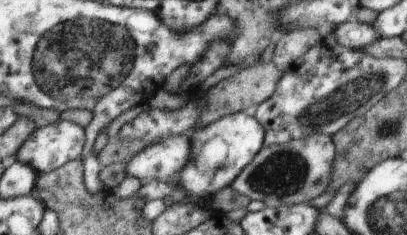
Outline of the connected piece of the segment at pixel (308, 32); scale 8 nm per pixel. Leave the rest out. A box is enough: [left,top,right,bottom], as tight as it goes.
[271,28,321,70]

